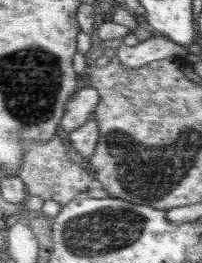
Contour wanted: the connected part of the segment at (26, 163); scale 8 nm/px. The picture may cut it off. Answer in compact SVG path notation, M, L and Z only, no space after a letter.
M59 134L53 135L49 141L39 143L25 143L23 145L23 157L21 157L21 169L19 177L23 181L28 196L39 196L41 199L53 200L61 207L71 203L75 196L86 193L86 190L97 185L92 171L87 171L69 159L67 148Z

